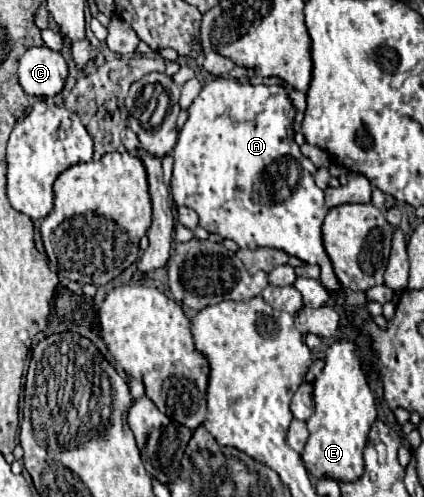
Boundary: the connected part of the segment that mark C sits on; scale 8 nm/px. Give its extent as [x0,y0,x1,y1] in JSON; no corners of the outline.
[18,47,68,97]

